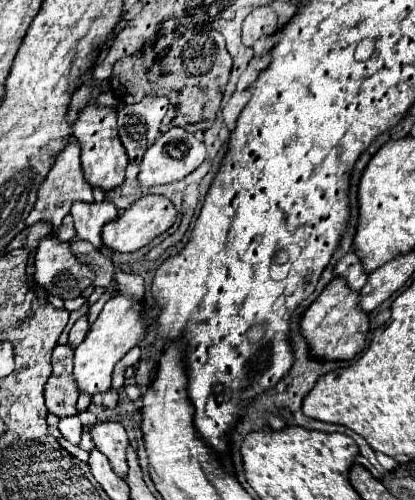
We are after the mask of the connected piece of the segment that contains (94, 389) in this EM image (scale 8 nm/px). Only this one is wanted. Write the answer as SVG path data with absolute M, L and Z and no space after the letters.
M123 294L113 296L91 324L85 340L75 348L73 358L73 380L77 382L79 392L95 396L99 392L107 392L111 386L111 374L115 364L143 338L143 304L141 300L127 298Z

